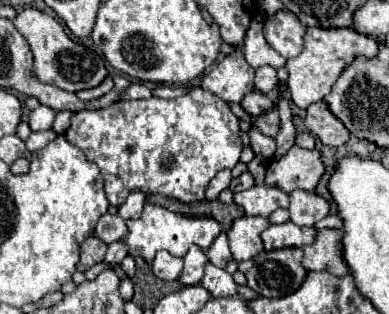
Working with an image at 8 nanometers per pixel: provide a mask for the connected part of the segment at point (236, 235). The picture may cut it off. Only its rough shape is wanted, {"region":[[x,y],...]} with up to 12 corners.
{"region":[[265,217],[235,219],[229,247],[235,261],[263,251]]}

